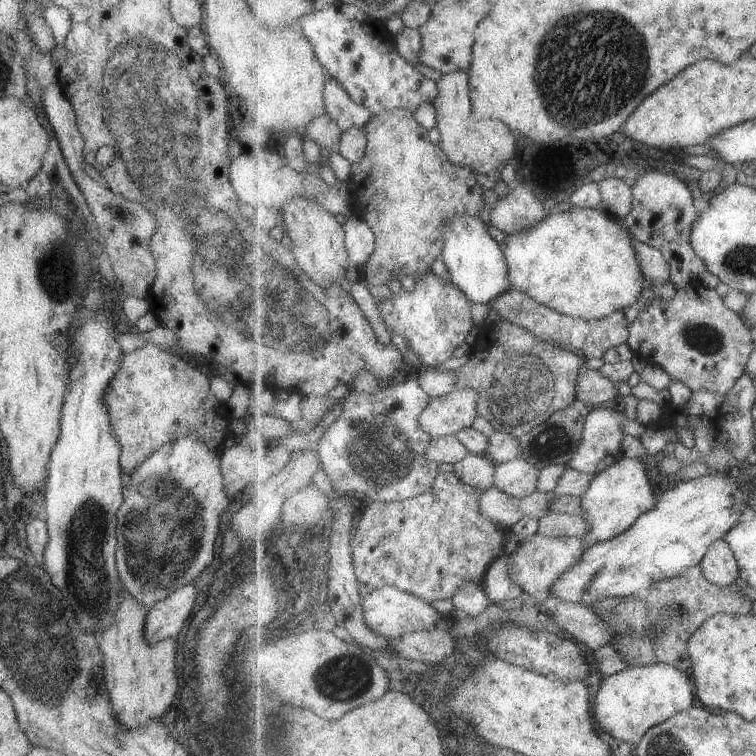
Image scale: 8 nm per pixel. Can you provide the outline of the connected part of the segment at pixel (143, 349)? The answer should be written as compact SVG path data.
M151 341L122 354L119 368L109 380L107 390L102 401L108 414L112 437L120 446L118 461L124 480L162 444L192 435L219 455L238 432L232 416L233 409L226 407L210 393L209 378L197 368L189 366L187 357Z

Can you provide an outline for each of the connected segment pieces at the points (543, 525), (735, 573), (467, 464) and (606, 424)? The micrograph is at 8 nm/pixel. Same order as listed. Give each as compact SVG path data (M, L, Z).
M549 513L539 519L537 533L548 537L585 538L592 529L591 523L581 515Z
M725 539L716 540L699 563L710 583L720 587L732 585L740 577L737 557Z
M468 453L464 459L453 464L453 467L462 481L486 491L496 486L496 465L489 454Z
M608 407L593 408L586 416L584 437L568 467L597 476L622 458L624 414Z

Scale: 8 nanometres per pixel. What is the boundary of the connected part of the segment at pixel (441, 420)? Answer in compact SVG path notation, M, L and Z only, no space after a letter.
M455 389L453 392L432 398L429 406L420 414L421 426L434 438L456 435L460 430L470 427L480 416L480 394L477 389Z

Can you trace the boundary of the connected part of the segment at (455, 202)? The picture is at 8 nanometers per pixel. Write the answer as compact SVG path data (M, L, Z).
M397 109L395 111L385 111L380 112L379 114L372 115L370 121L366 124L366 133L368 134L368 145L366 148L366 155L362 158L361 162L365 164L379 164L379 162L390 162L390 177L385 178L389 182L379 182L377 184L377 194L357 194L361 198L361 204L359 204L359 210L361 213L358 214L364 221L367 221L367 224L373 229L373 232L376 234L376 245L377 248L375 252L371 255L371 258L368 260L368 263L365 266L366 282L369 284L389 284L393 278L399 280L403 276L413 276L415 281L419 281L422 277L425 277L428 273L431 273L431 266L437 258L441 258L444 254L444 240L446 231L445 228L448 226L448 223L459 215L473 215L473 216L485 216L485 190L483 186L477 182L477 176L473 172L471 167L462 167L451 162L449 155L445 152L445 149L442 149L438 142L429 140L429 129L425 128L422 124L417 122L415 114L407 109Z

